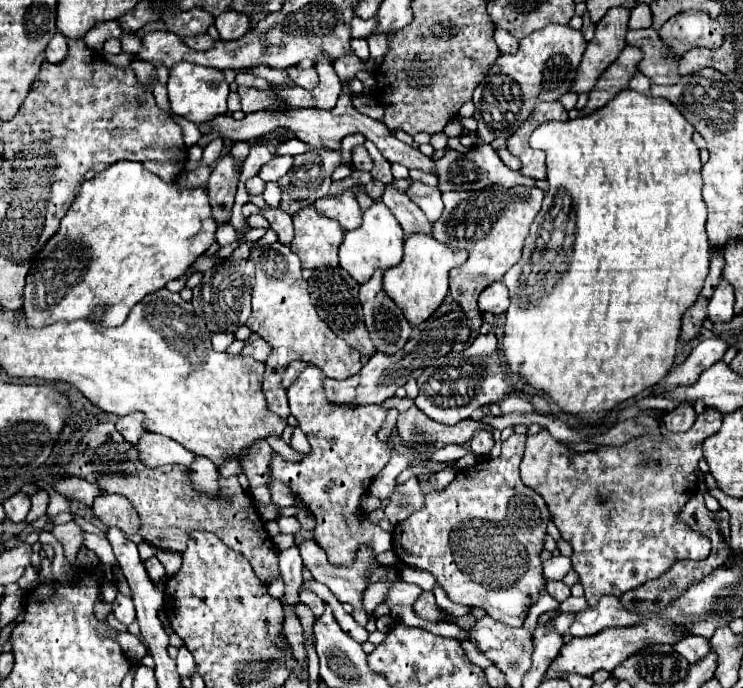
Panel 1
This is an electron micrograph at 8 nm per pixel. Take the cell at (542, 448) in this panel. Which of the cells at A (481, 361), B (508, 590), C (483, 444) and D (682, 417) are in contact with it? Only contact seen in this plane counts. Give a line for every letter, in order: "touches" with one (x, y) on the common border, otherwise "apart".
A: apart
B: touches (531, 487)
C: apart
D: touches (674, 431)

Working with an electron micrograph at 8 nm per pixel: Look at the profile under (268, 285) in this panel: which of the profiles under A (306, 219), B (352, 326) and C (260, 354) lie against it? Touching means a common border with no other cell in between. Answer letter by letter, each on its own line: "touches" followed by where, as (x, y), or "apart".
A: touches (297, 256)
B: touches (327, 324)
C: touches (265, 341)

